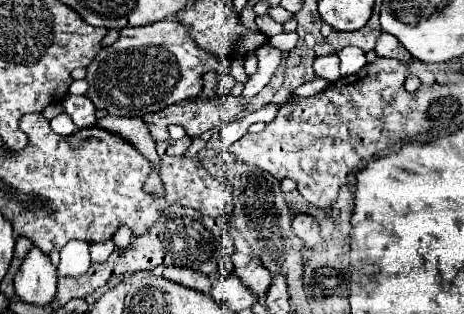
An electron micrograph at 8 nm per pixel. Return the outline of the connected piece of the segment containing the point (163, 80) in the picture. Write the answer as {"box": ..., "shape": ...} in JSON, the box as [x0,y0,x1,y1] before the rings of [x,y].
{"box":[87,20,229,116],"shape":[[[161,20],[139,28],[123,28],[117,42],[103,48],[93,64],[87,66],[87,98],[97,110],[105,110],[111,116],[145,116],[179,100],[199,96],[205,72],[225,76],[229,74],[229,66],[201,50],[189,36],[187,26],[175,20]]]}

